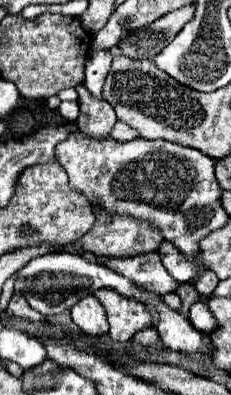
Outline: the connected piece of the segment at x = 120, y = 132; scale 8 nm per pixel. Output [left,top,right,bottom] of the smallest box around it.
[110,120,138,142]

